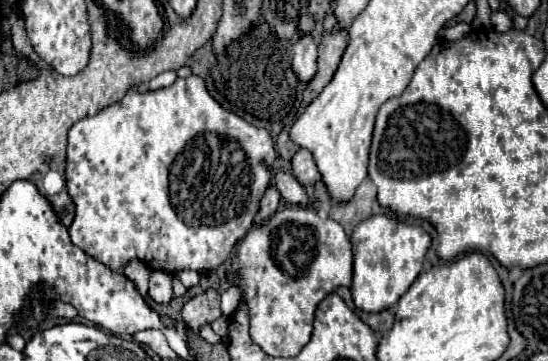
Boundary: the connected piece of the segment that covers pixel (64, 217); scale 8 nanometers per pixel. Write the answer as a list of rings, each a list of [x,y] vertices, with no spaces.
[[[63,189],[61,193],[53,195],[51,203],[53,203],[55,211],[59,213],[59,219],[61,219],[61,223],[63,223],[65,227],[69,227],[69,225],[73,223],[73,201],[71,201],[69,193]]]

